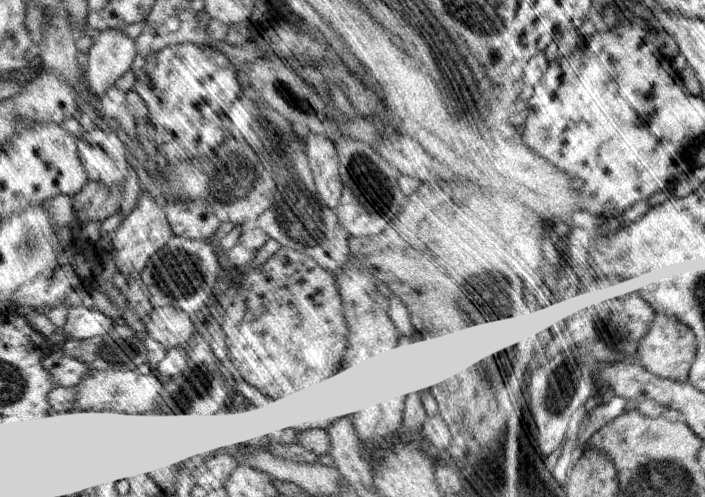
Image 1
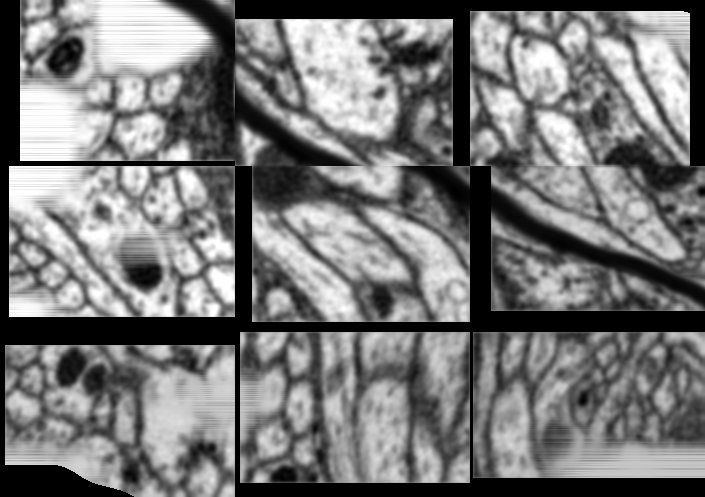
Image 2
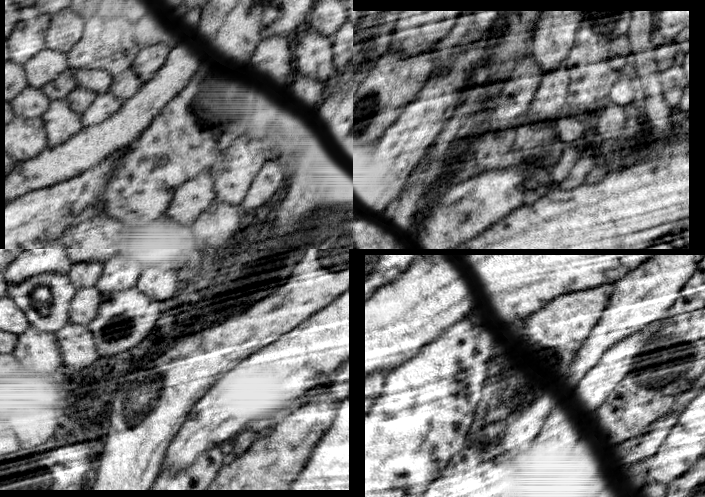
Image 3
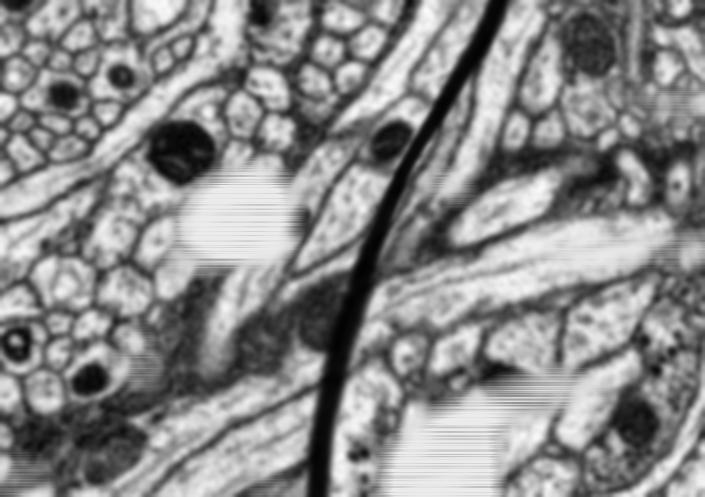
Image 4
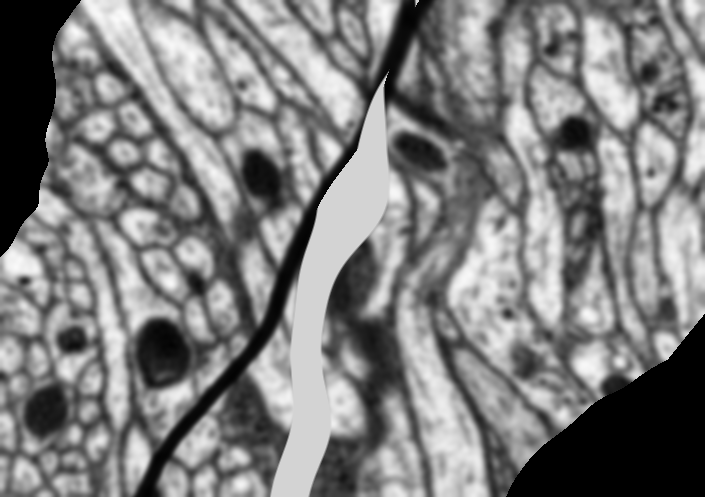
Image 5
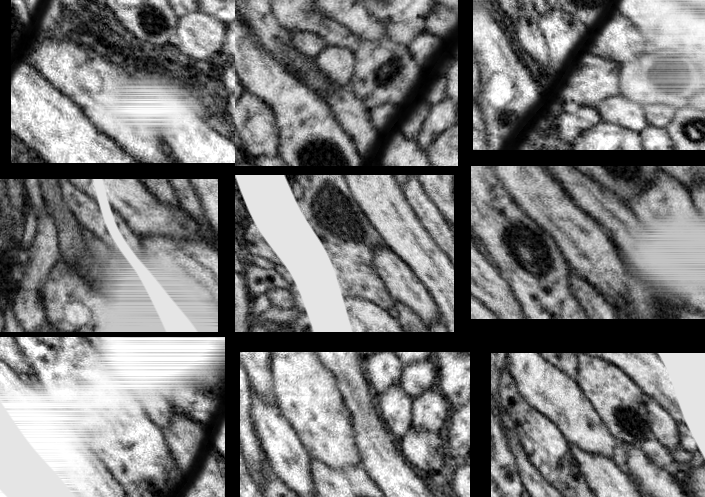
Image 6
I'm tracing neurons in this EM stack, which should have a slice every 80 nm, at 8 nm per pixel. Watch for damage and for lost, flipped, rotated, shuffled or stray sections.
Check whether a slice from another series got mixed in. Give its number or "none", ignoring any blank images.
1

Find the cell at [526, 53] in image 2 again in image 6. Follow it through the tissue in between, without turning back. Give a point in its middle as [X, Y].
[612, 489]

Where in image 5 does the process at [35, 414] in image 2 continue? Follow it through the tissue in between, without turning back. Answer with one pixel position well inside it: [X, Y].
[13, 349]

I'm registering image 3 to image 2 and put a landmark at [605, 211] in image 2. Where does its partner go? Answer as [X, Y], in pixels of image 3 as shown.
[615, 293]

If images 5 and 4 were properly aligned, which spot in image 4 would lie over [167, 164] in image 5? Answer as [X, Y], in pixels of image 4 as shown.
[345, 78]

